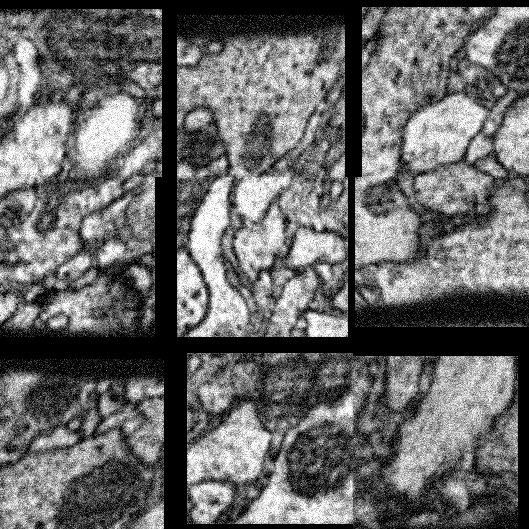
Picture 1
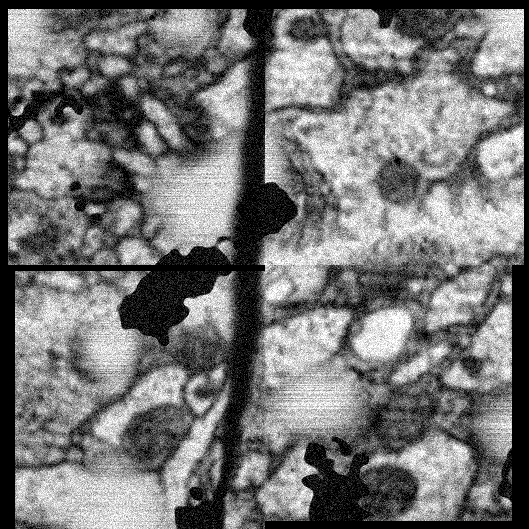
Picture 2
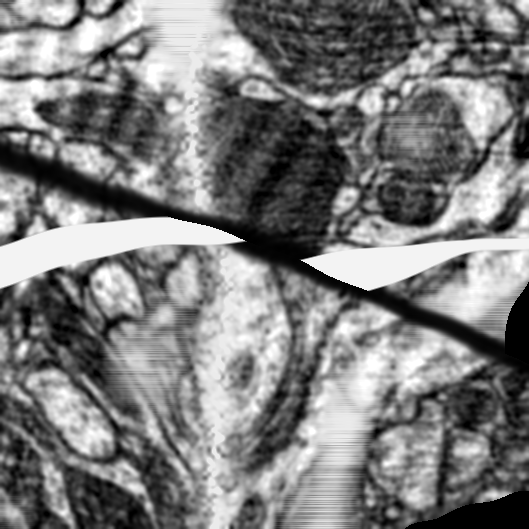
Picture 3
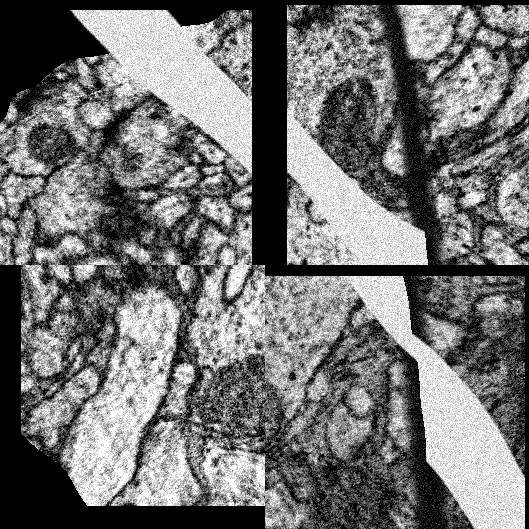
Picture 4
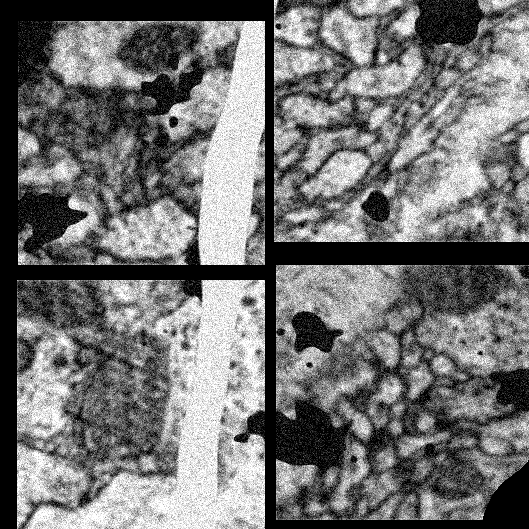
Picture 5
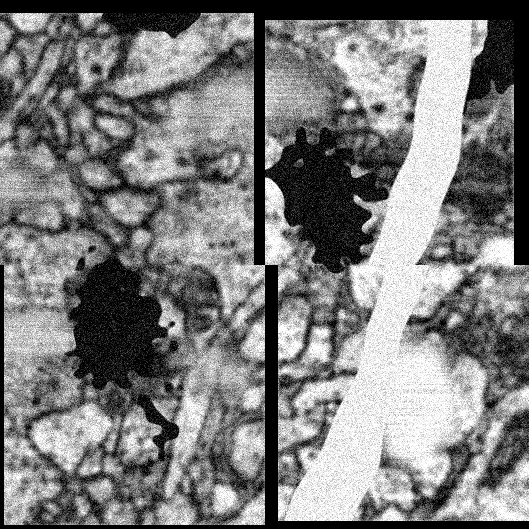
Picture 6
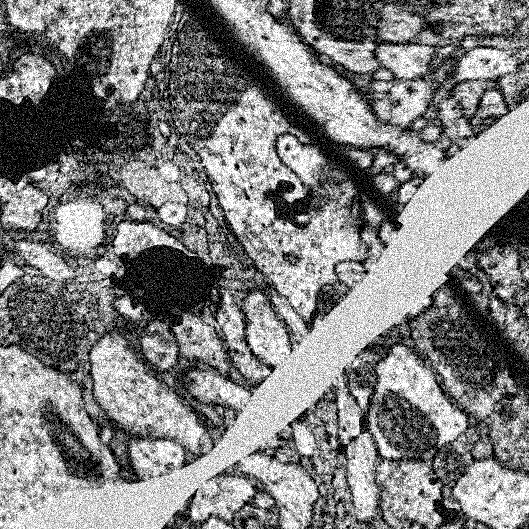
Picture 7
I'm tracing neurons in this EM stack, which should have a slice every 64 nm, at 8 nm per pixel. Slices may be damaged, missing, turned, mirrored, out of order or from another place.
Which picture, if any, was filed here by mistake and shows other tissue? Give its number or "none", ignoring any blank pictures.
3

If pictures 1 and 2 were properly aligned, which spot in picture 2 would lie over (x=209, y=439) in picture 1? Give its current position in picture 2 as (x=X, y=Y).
(x=272, y=480)

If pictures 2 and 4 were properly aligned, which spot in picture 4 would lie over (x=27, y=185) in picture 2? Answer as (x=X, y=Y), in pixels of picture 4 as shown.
(x=87, y=160)

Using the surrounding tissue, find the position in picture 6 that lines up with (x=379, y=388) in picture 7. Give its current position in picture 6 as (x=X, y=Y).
(x=180, y=335)

